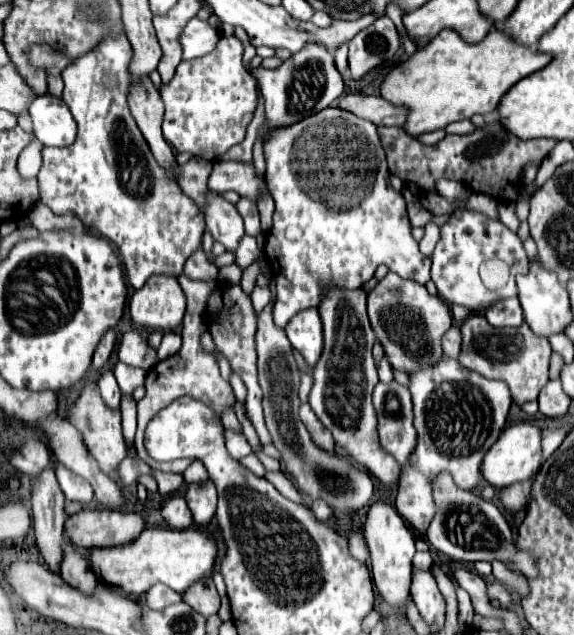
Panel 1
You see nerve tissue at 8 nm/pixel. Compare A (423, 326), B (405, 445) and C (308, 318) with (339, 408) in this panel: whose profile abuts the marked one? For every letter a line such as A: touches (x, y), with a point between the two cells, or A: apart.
A: touches (369, 318)
B: touches (377, 424)
C: touches (323, 337)

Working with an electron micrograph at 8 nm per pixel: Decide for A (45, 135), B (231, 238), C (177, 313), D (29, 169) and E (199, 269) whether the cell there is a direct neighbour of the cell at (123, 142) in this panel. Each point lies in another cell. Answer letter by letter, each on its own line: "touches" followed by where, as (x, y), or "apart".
A: touches (75, 127)
B: touches (204, 219)
C: touches (155, 274)
D: touches (41, 161)
E: touches (187, 258)

